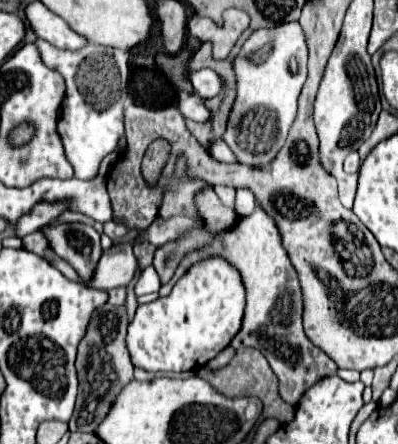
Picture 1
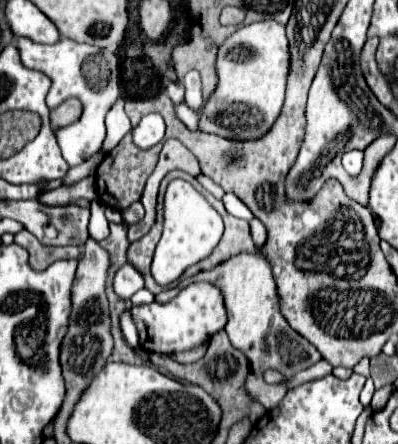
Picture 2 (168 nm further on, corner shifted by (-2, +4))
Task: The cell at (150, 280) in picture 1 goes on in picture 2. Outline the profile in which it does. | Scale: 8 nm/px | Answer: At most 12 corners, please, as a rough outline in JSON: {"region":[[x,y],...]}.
{"region":[[131,264],[113,276],[113,290],[129,300],[143,288],[143,276]]}

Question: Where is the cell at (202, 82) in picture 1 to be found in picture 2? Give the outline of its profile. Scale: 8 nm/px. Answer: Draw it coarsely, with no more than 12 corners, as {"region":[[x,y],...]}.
{"region":[[199,72],[183,78],[185,104],[191,110],[203,106]]}

